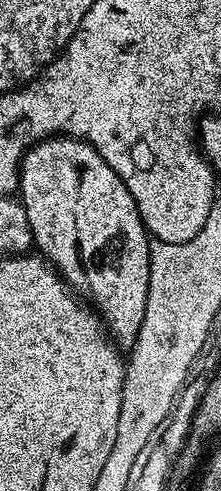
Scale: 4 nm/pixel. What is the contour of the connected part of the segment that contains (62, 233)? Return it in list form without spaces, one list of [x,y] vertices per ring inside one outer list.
[[[49,136],[25,150],[20,162],[18,198],[24,203],[26,220],[30,220],[35,249],[73,291],[85,290],[92,297],[91,305],[112,342],[120,348],[131,348],[136,343],[138,328],[142,328],[142,316],[146,316],[150,235],[134,204],[134,196],[130,196],[118,172],[98,156],[90,143],[80,138]]]

